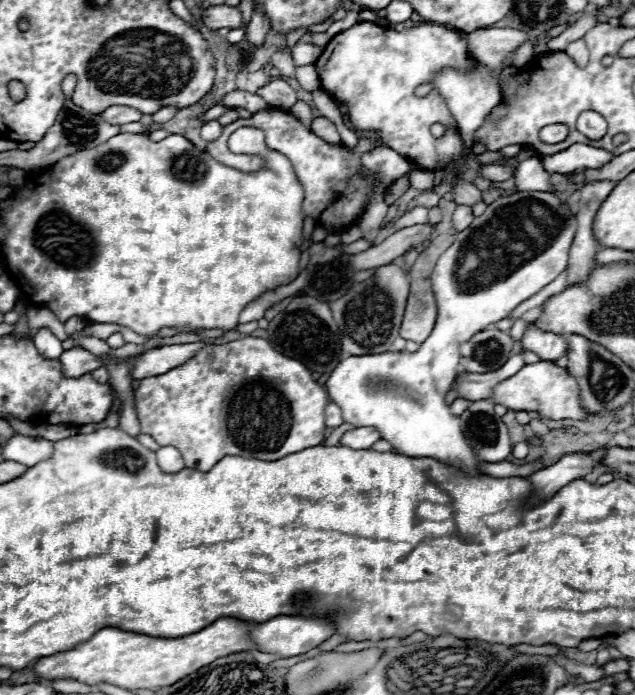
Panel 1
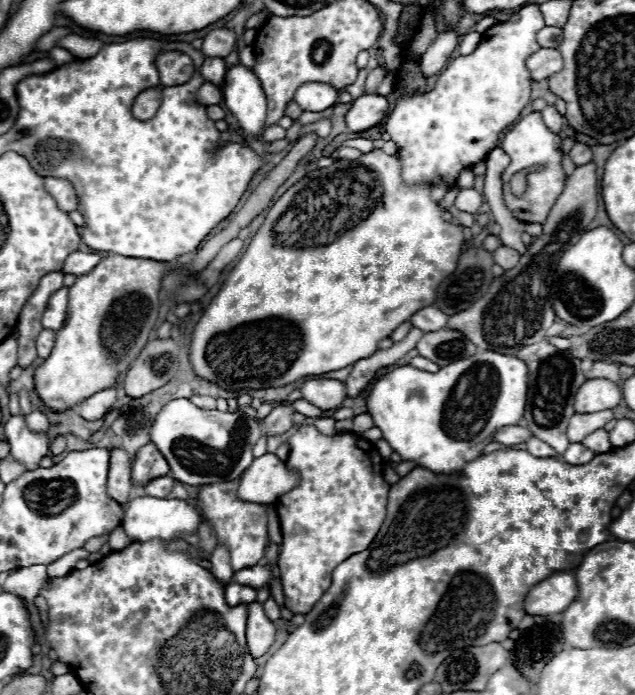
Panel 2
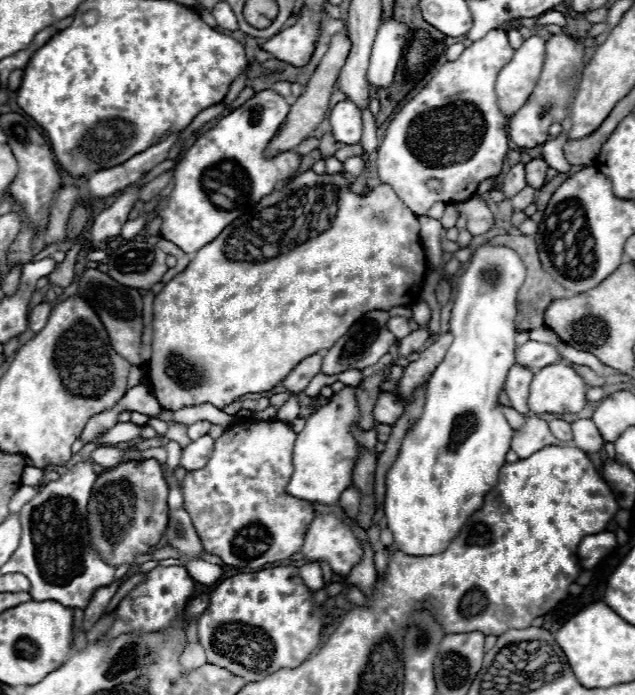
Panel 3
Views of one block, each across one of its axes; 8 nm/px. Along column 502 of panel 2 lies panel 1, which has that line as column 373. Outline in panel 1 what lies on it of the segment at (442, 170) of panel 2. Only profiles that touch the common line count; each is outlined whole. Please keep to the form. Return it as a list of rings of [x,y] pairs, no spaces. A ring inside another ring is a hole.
[[[358,22],[328,42],[322,56],[316,60],[316,70],[322,88],[332,98],[348,102],[348,116],[356,130],[376,132],[380,142],[420,164],[424,170],[436,170],[438,162],[442,162],[442,170],[446,170],[452,162],[464,166],[468,150],[456,132],[456,122],[448,112],[444,98],[436,90],[416,98],[414,90],[420,84],[430,84],[442,68],[466,70],[472,68],[472,62],[462,34],[440,24],[424,22],[398,32],[374,22]],[[436,122],[446,126],[442,138],[430,134],[430,126]]]

